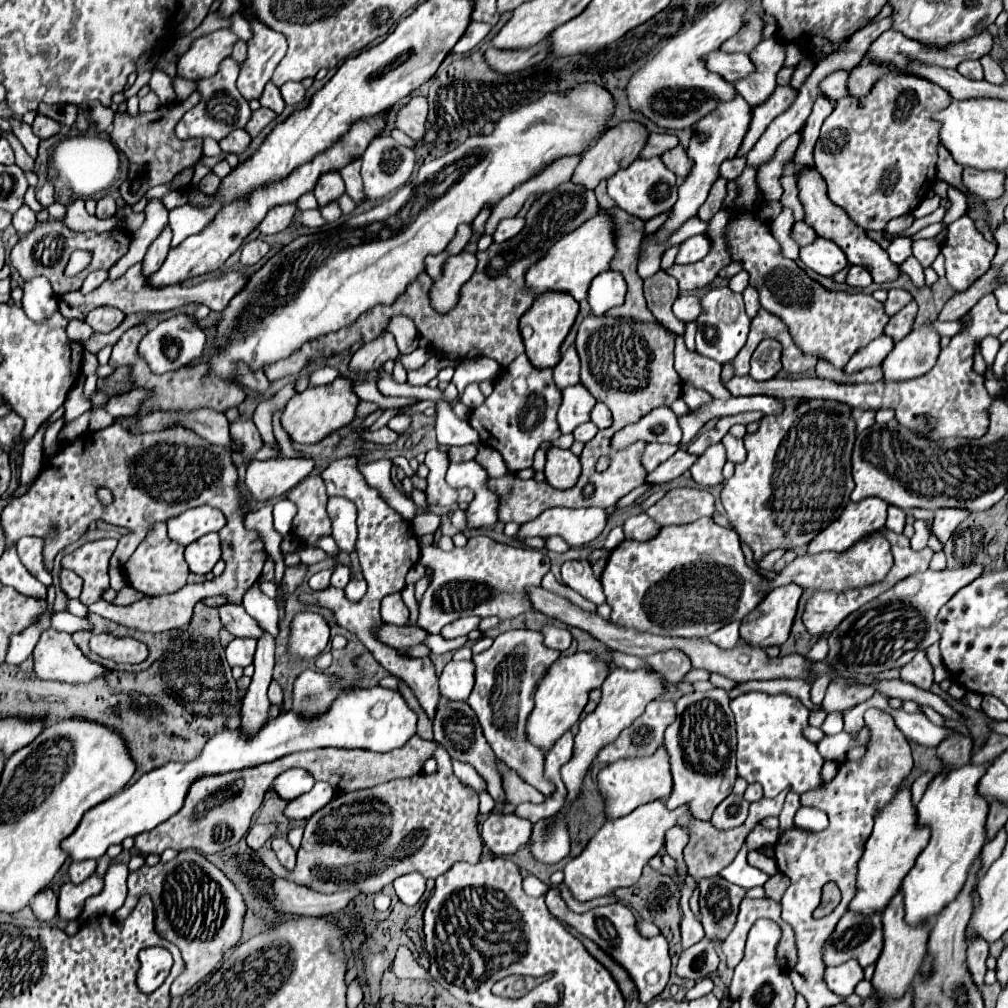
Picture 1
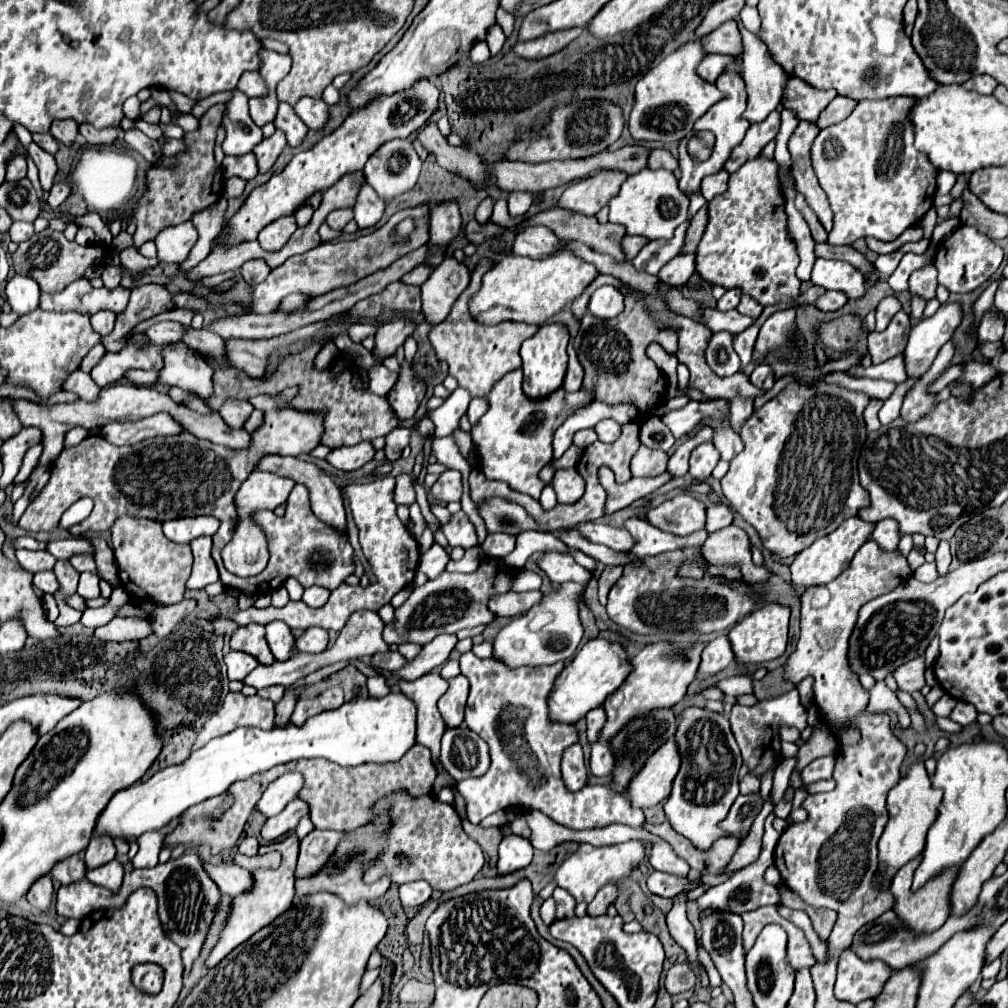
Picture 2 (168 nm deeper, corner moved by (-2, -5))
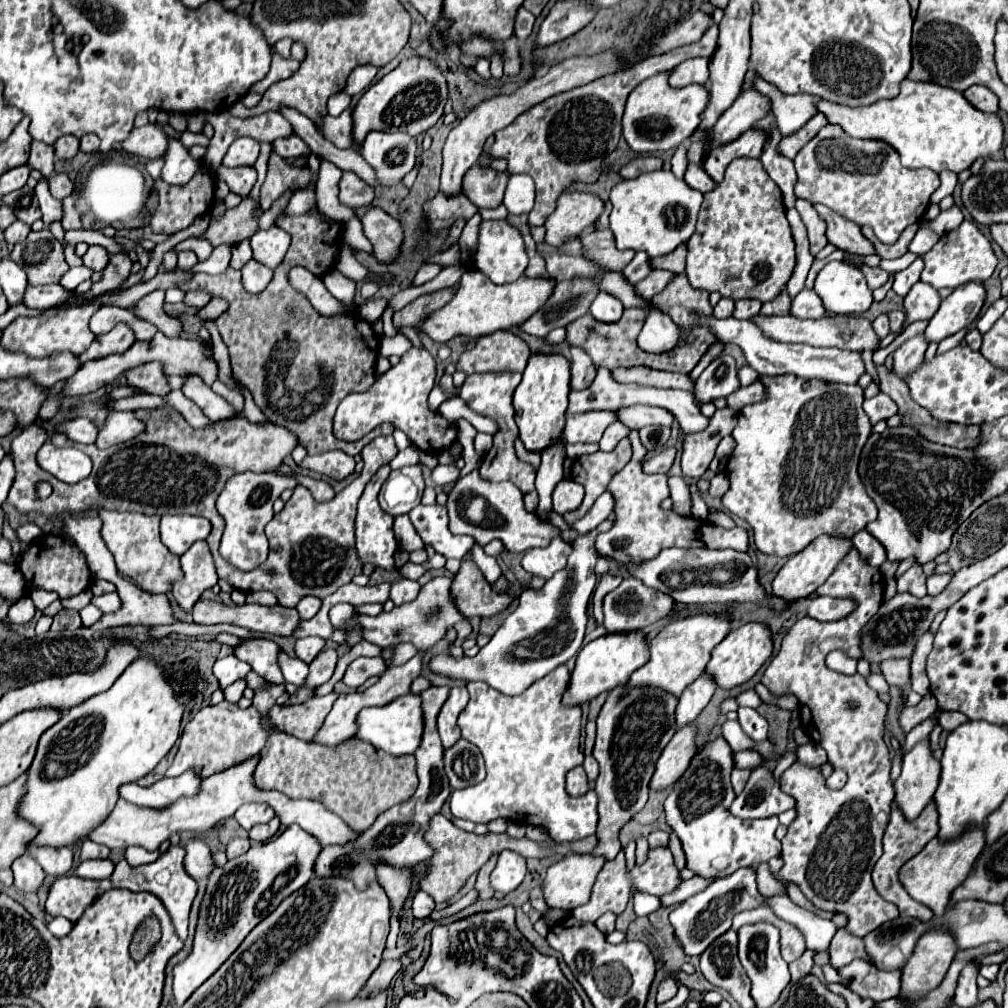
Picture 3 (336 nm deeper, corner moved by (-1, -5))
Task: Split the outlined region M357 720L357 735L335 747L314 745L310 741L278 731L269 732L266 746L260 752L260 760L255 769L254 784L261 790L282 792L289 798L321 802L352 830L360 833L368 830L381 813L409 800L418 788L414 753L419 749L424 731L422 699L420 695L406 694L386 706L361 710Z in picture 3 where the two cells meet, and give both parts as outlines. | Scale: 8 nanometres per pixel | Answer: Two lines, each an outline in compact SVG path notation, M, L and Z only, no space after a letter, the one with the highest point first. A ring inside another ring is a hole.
M410 693L386 706L365 708L358 714L357 720L358 731L355 736L387 754L397 757L414 755L422 742L424 715L420 695Z
M274 731L269 732L266 746L260 752L254 784L261 790L282 792L289 798L321 802L352 830L362 833L385 810L413 796L418 776L414 755L393 756L356 736L338 746L327 747Z

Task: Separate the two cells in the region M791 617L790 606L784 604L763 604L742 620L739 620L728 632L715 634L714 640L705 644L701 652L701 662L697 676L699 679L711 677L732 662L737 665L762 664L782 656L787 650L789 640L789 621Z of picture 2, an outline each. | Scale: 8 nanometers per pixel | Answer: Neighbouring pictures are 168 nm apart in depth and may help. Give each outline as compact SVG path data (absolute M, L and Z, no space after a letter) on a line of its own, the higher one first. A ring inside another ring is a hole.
M763 604L728 630L727 636L732 644L734 662L737 665L762 664L782 656L787 650L789 640L790 606L784 604Z
M721 632L714 636L714 640L706 643L701 652L701 662L699 670L697 670L699 679L711 677L734 662L734 652L727 632Z

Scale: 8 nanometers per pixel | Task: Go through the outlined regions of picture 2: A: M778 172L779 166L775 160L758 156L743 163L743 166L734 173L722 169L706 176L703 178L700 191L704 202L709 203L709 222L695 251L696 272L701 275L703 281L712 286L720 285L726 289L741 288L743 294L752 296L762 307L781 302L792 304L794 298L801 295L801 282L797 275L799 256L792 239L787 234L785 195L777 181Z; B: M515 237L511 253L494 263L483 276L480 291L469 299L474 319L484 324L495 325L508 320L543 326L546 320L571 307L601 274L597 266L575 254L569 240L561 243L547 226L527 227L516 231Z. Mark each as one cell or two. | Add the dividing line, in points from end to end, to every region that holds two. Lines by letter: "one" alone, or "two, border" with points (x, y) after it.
A: two, border (731, 173), (725, 190), (707, 201)
B: two, border (561, 243), (544, 257), (534, 258), (510, 253)

